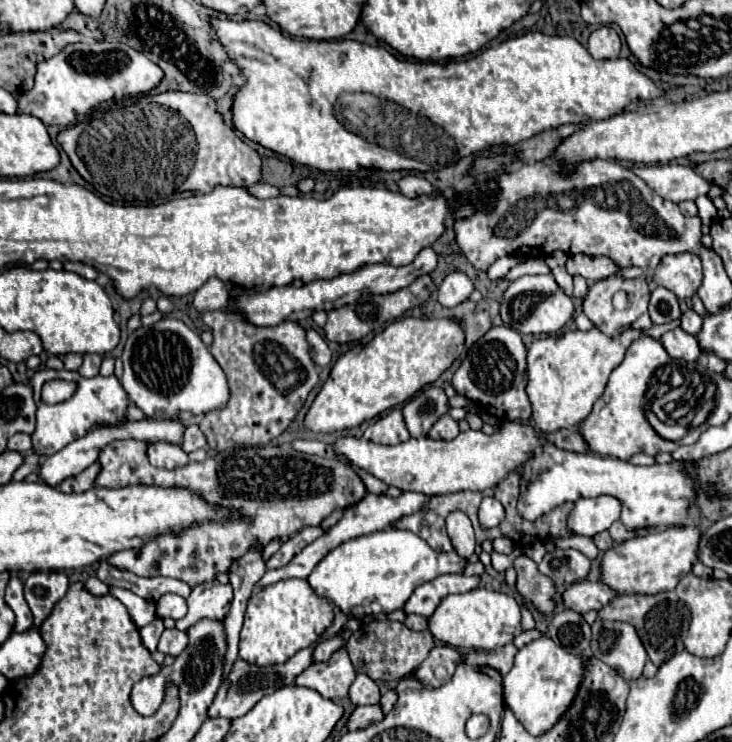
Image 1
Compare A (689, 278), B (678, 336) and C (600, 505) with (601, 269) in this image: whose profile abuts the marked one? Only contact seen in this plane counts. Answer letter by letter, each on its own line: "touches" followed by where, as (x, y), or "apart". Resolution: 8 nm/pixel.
A: apart
B: apart
C: apart

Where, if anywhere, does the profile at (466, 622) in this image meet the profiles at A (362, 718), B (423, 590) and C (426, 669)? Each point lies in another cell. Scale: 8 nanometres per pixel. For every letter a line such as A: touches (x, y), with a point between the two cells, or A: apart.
A: apart
B: touches (451, 594)
C: touches (454, 646)

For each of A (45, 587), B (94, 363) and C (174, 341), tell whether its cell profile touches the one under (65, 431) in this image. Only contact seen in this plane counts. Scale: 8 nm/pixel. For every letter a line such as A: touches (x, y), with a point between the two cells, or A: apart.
A: apart
B: touches (86, 377)
C: touches (125, 390)

